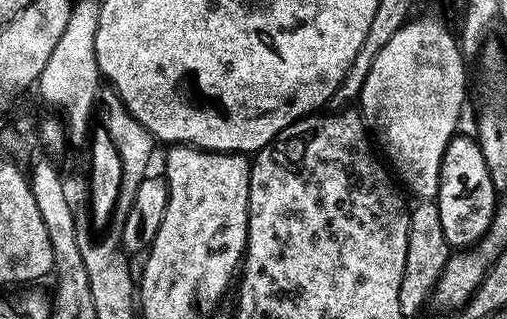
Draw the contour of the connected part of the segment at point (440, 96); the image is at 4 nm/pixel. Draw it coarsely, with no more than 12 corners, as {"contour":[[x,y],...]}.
{"contour":[[437,19],[383,45],[359,110],[404,190],[436,200],[466,56]]}

